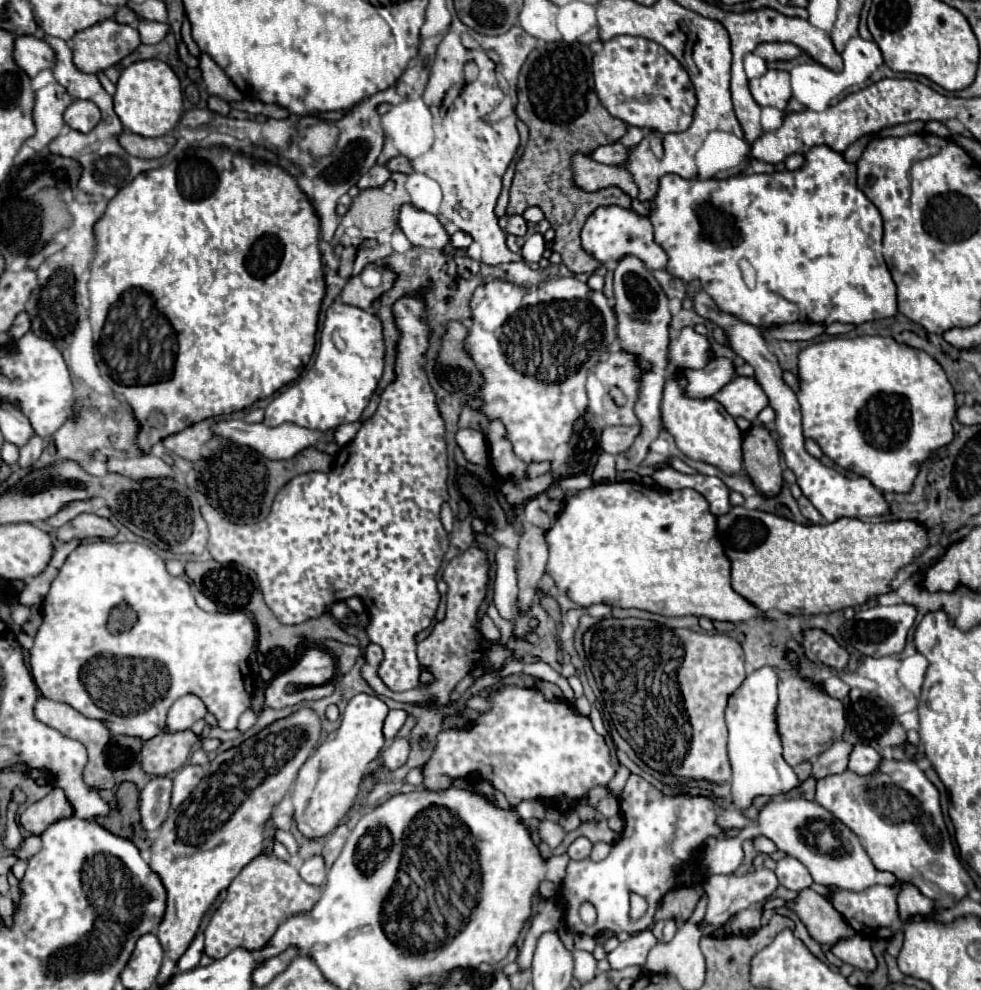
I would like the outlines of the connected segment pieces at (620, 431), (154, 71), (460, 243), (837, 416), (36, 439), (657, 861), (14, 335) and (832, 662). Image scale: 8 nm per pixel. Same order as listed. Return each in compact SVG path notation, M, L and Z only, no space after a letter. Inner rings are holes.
M608 426L602 430L602 448L608 454L622 454L638 436L640 426Z
M160 60L134 62L122 70L114 94L114 110L122 126L134 134L156 138L174 130L182 116L182 88L174 70Z
M458 230L458 232L452 236L450 242L452 242L454 248L458 248L458 250L466 250L466 248L472 244L472 236L466 234L466 232L462 232L462 230Z
M856 336L856 338L832 338L826 342L816 342L800 350L798 354L798 380L800 380L800 390L798 390L798 402L802 408L802 430L806 438L812 438L822 452L834 460L840 468L846 472L852 472L856 476L866 476L878 490L882 492L906 492L910 484L914 482L914 476L918 474L918 464L922 464L926 458L932 456L934 450L946 446L954 438L952 430L952 420L956 414L956 400L954 400L954 388L950 386L942 366L928 356L922 350L910 348L906 344L898 344L894 338L884 338L884 336Z
M38 434L30 436L30 440L20 448L20 462L18 466L30 466L34 464L42 454L42 438Z
M636 774L628 778L626 788L620 796L620 810L626 820L626 832L618 838L618 842L614 842L612 852L606 860L572 860L556 894L556 898L564 904L564 920L572 932L588 936L596 936L604 930L612 930L616 934L620 934L622 930L630 934L642 932L652 924L652 916L668 890L678 886L678 882L684 884L702 880L702 874L690 868L690 864L686 864L684 868L684 864L678 864L678 860L670 860L670 856L666 856L666 844L670 844L670 836L674 836L674 816L678 816L678 800L682 800L682 796L664 796L660 790L656 790ZM630 892L640 894L648 902L648 910L640 920L630 920ZM584 900L592 902L598 910L598 920L594 926L586 926L578 916L578 906Z
M22 312L22 314L16 316L16 320L14 320L14 324L10 326L8 334L10 334L12 340L18 340L18 338L22 338L28 330L30 330L30 318L26 316L26 312Z
M806 630L804 648L816 652L818 660L832 668L844 668L848 664L848 652L836 644L836 640L824 630Z

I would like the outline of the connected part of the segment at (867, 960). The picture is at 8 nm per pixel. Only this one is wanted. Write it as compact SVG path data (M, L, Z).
M854 936L850 940L840 940L838 944L832 946L832 952L846 964L852 964L854 968L862 970L862 972L874 972L878 962L876 956L872 952L870 940L862 938L862 936Z

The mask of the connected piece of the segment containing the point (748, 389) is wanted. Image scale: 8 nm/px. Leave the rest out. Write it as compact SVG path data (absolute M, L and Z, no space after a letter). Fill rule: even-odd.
M736 376L732 378L722 390L718 390L714 396L716 402L720 402L726 412L734 418L746 418L754 422L764 406L768 406L768 398L758 388L758 382L754 378L744 378Z

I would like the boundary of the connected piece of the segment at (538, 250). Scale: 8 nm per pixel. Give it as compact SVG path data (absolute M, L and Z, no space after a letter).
M532 234L532 236L528 236L526 244L522 246L522 258L524 258L528 264L538 262L538 260L542 258L544 250L546 250L544 236L542 236L542 234Z

